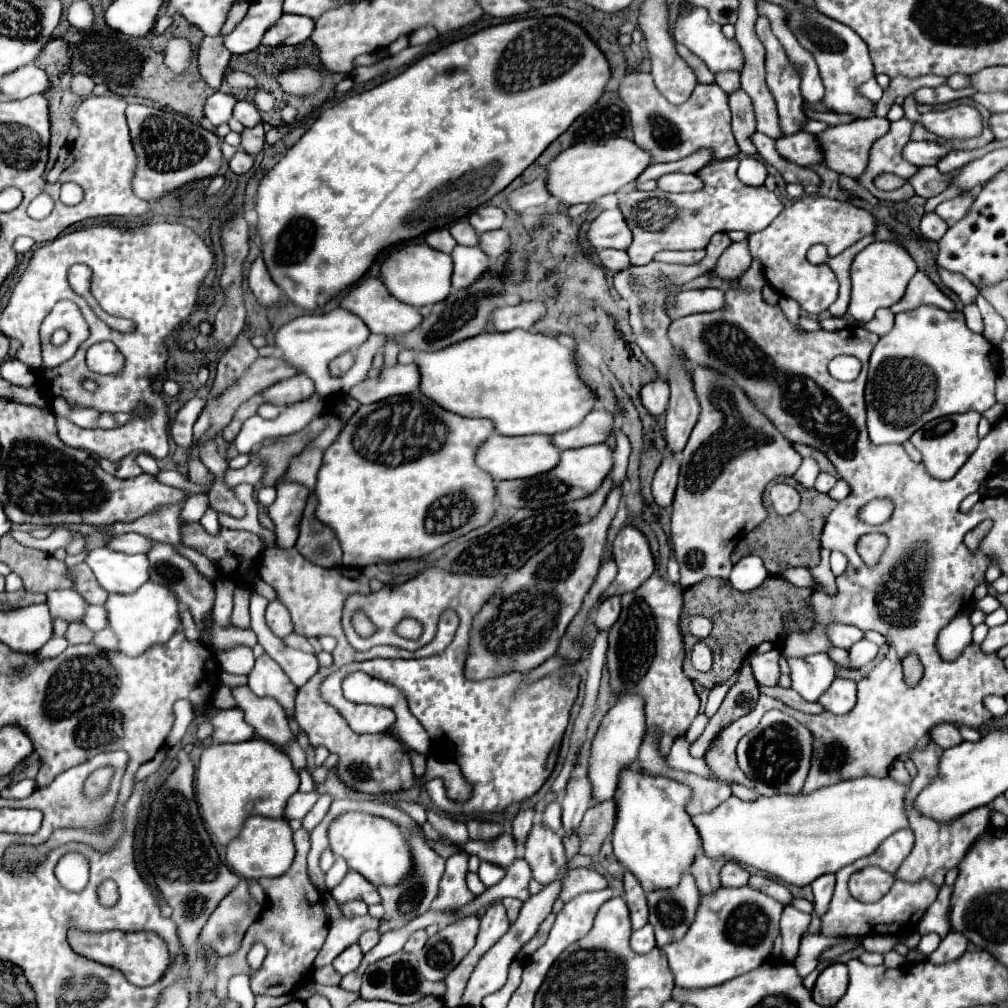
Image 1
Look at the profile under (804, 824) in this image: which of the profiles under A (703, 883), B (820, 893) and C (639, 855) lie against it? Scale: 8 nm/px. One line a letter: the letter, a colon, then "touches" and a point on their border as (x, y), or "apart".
A: touches (712, 858)
B: touches (822, 874)
C: touches (697, 832)

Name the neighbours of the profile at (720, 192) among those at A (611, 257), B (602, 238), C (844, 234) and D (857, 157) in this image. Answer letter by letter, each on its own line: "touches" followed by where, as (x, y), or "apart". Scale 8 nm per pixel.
A: touches (628, 258)
B: touches (627, 226)
C: touches (769, 223)
D: apart

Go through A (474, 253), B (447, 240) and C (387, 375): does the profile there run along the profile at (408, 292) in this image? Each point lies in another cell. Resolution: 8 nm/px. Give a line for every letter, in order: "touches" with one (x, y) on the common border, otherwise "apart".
A: touches (452, 269)
B: touches (434, 248)
C: apart

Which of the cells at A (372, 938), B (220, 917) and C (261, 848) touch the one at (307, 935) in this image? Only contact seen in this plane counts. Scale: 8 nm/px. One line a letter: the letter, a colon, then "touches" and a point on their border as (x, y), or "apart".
A: apart
B: touches (242, 938)
C: touches (291, 863)

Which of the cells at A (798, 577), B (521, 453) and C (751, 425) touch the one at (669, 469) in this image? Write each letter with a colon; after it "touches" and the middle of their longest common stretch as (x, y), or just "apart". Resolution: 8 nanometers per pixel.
A: apart
B: apart
C: touches (677, 480)

